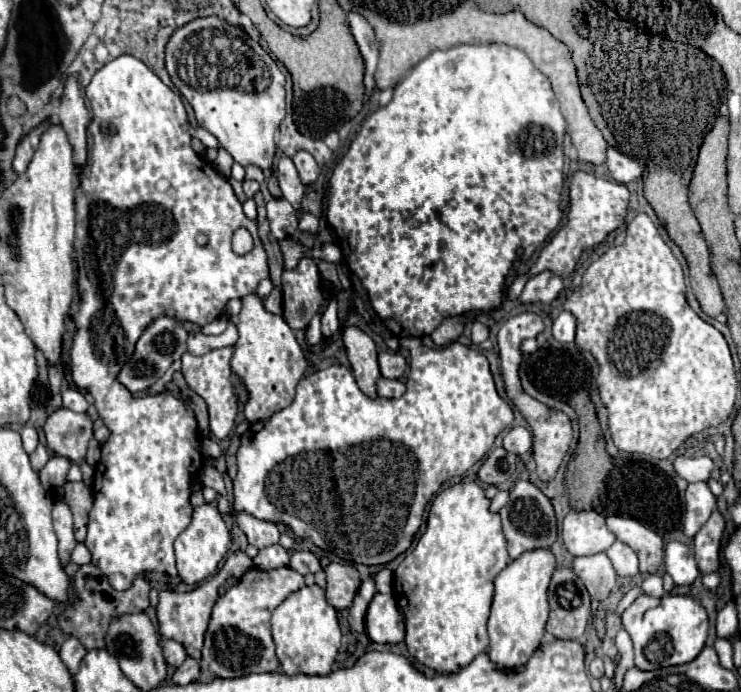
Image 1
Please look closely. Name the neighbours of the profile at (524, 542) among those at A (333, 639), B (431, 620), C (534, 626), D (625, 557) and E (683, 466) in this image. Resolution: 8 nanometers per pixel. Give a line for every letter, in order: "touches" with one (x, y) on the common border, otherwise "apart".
A: apart
B: touches (504, 536)
C: touches (530, 549)
D: apart
E: apart

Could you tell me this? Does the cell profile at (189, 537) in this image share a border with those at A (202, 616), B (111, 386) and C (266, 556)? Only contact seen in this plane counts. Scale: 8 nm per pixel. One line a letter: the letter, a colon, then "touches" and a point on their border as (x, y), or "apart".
A: touches (207, 578)
B: touches (175, 539)
C: apart

